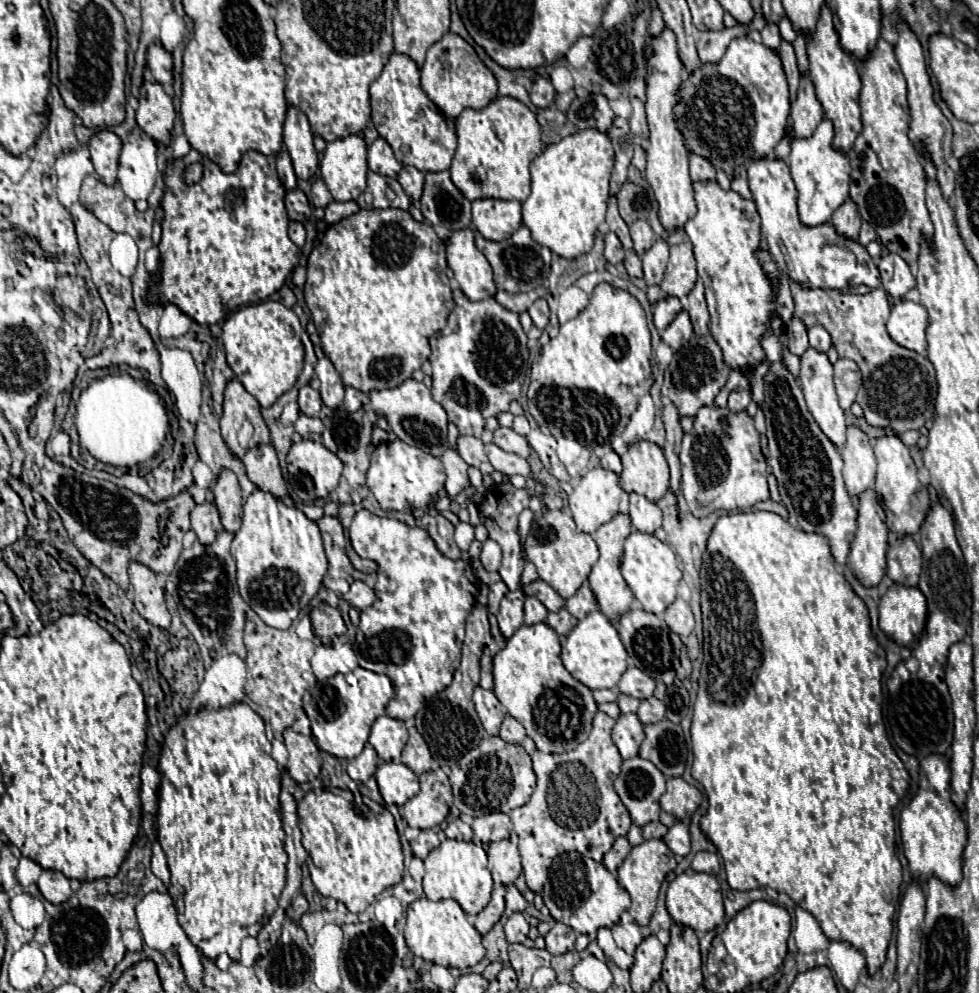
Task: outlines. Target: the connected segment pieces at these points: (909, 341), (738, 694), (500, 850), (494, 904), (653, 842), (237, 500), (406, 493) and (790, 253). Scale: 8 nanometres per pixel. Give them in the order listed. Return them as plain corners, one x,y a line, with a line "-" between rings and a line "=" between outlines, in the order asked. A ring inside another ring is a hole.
900,301
892,307
890,319
886,323
890,337
920,355
926,355
926,327
928,327
928,313
920,303
914,301
=
736,513
718,519
702,561
702,619
704,619
704,665
700,673
700,689
692,717
692,777
708,795
708,813
700,821
702,833
718,849
728,885
736,891
772,887
786,893
796,905
814,915
828,941
846,941
866,955
868,973
876,973
884,965
886,949
892,937
892,919
900,899
902,865
894,851
894,807
908,791
908,773
894,753
882,723
882,671
886,669
886,653
870,631
870,617
864,601
852,591
842,573
836,571
828,541
818,533
794,529
776,513
=
508,839
490,843
488,845
488,869
496,883
502,883
502,885
514,883
518,875
522,873
518,847
512,845
=
500,887
500,889
494,889
492,891
490,903
476,915
476,923
474,923
476,929
482,935
488,933
488,929
492,929
500,921
502,913
504,913
504,889
=
650,839
650,841
644,841
638,847
632,847
630,855
622,863
622,867
618,869
618,883
632,897
630,913
636,919
638,925
648,925
650,923
650,917
652,917
654,907
656,907
656,897
658,897
660,885
666,879
666,875
674,869
676,869
676,859
674,859
672,851
666,847
666,843
662,839
=
224,469
212,489
214,505
220,513
220,521
226,531
236,533
242,523
242,491
236,475
230,469
=
394,439
392,443
384,441
376,445
374,451
370,453
370,469
366,475
366,485
384,511
426,509
432,497
436,497
438,491
444,487
444,479
446,475
440,459
400,439
=
756,159
748,165
748,183
754,195
754,203
758,207
762,219
762,233
768,241
770,253
774,255
776,265
798,285
808,289
836,289
844,291
848,285
866,285
866,287
880,287
880,273
866,249
856,243
848,241
834,233
830,223
818,227
806,227
800,223
796,213
796,197
798,191
790,177
790,169
780,159
-
778,239
784,245
784,251
778,247

